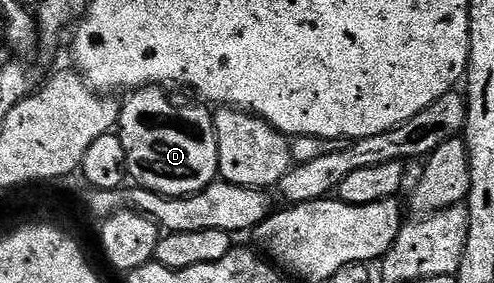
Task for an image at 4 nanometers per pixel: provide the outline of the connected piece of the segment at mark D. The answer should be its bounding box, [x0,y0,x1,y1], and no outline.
[116,87,218,197]

